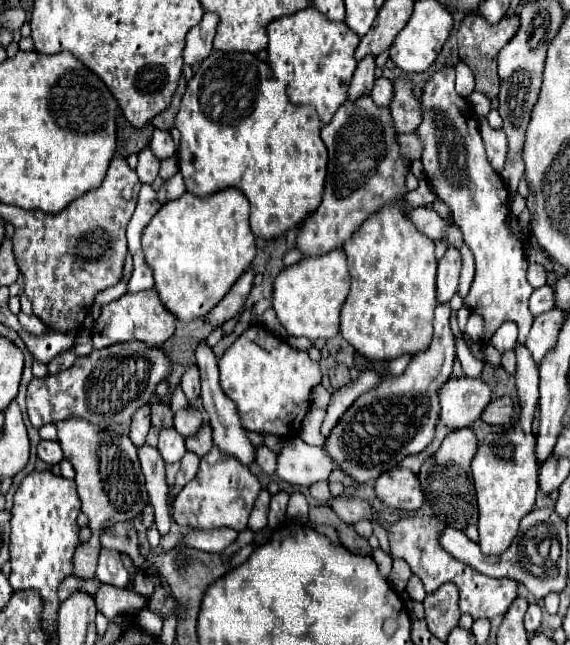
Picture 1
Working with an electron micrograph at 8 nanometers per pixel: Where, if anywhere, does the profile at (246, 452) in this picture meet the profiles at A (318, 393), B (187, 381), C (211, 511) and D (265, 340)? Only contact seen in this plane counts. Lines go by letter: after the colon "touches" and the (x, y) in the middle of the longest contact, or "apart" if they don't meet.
A: apart
B: touches (199, 381)
C: touches (230, 455)
D: touches (229, 397)

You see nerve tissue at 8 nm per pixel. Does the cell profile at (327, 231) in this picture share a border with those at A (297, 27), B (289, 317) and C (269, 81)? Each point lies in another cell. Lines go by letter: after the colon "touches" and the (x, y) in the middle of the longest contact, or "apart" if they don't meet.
A: touches (334, 113)
B: touches (323, 253)
C: touches (325, 174)

